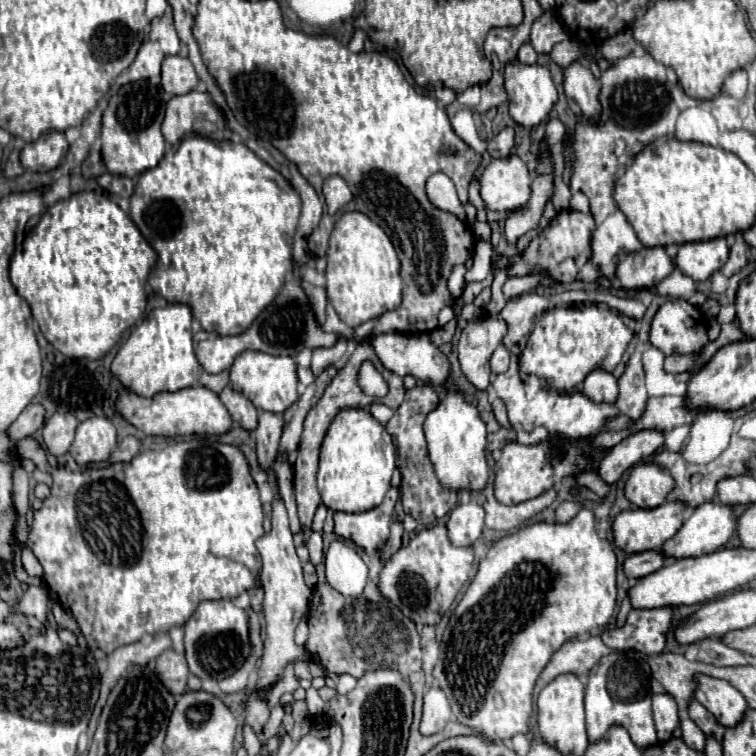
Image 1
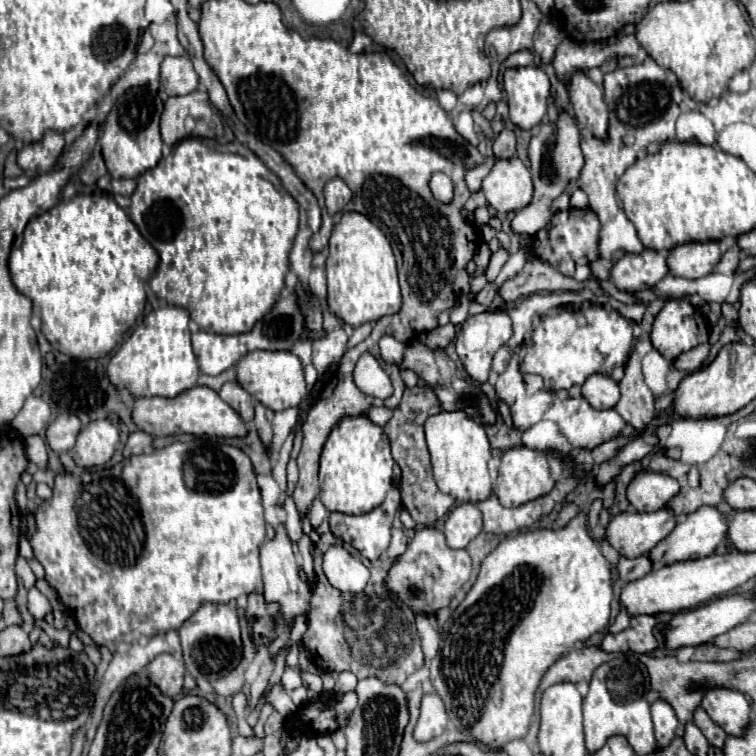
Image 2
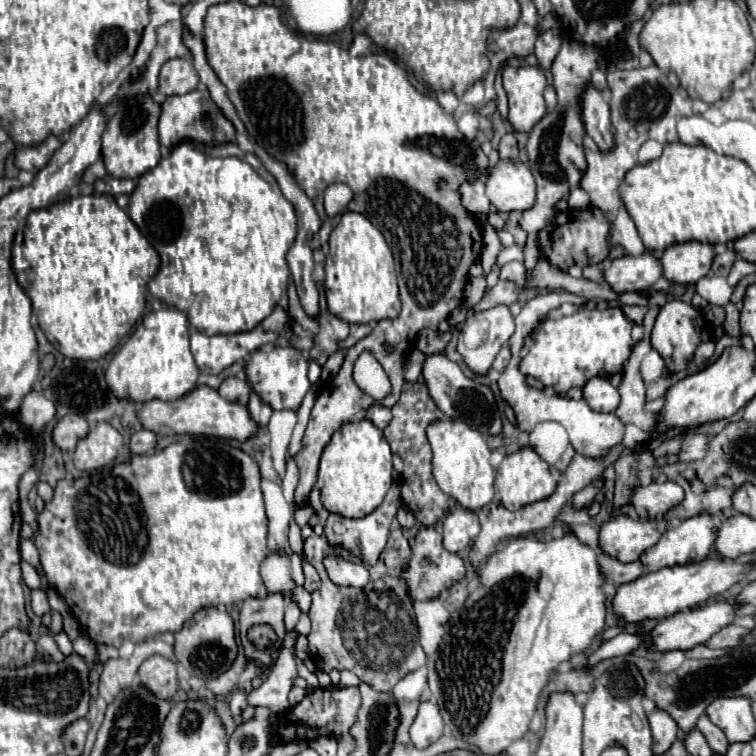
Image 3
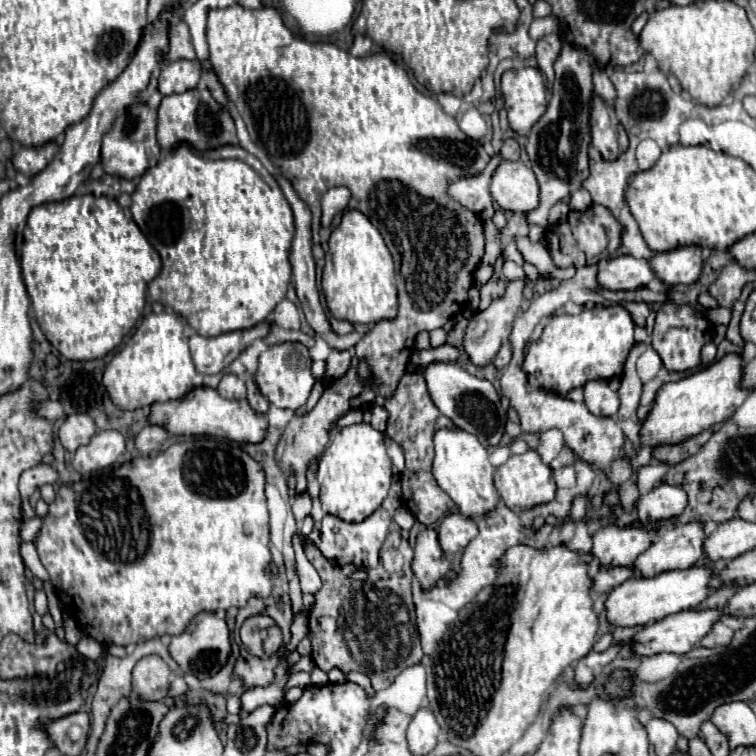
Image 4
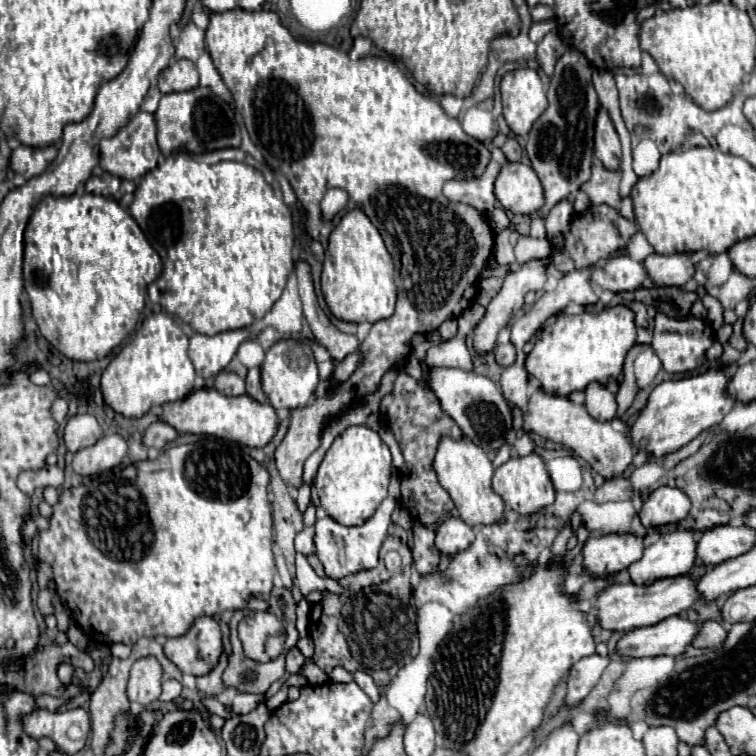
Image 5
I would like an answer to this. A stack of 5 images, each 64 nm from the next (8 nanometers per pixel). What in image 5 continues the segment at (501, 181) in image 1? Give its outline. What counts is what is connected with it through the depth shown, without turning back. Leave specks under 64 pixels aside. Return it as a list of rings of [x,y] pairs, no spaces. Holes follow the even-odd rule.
[[[508,162],[496,178],[498,202],[514,214],[534,214],[544,206],[544,190],[532,166]]]

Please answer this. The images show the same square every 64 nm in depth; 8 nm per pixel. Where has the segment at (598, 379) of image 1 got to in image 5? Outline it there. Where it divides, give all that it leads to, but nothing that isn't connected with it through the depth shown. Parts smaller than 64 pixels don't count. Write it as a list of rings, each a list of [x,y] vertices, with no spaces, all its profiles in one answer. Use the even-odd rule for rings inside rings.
[[[590,384],[586,388],[586,410],[592,418],[608,422],[616,416],[616,398],[604,386]]]

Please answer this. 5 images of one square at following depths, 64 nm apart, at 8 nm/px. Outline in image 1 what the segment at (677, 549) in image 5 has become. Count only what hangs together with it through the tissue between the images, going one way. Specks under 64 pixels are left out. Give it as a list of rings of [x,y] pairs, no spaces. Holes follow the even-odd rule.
[[[706,502],[698,506],[692,516],[682,524],[680,532],[672,536],[672,540],[666,540],[660,548],[660,552],[668,552],[670,558],[684,558],[684,556],[702,556],[708,552],[716,552],[716,548],[724,546],[730,536],[736,532],[736,516],[730,506],[724,506],[720,502]]]

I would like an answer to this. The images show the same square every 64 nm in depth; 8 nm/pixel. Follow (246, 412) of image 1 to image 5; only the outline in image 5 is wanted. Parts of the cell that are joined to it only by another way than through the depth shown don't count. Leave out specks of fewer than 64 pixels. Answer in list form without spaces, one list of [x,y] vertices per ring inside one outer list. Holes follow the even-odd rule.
[[[220,372],[214,378],[214,388],[220,394],[226,394],[226,396],[242,396],[242,394],[246,394],[244,380],[234,372]]]

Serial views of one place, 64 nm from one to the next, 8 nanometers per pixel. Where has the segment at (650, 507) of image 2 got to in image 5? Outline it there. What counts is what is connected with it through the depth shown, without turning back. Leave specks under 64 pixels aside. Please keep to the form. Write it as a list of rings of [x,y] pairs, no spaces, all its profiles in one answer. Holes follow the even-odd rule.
[[[662,486],[662,488],[650,492],[648,498],[644,500],[640,520],[646,528],[678,524],[688,516],[690,508],[692,508],[692,504],[682,490]]]

